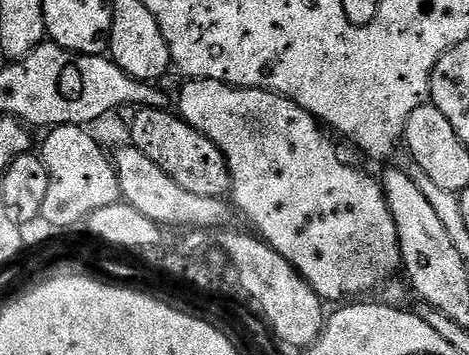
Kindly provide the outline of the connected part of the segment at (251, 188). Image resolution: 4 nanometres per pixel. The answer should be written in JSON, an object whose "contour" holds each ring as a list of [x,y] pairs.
{"contour":[[[207,78],[185,84],[178,94],[177,113],[196,132],[208,136],[226,158],[233,209],[250,221],[249,229],[257,237],[302,273],[303,280],[322,299],[330,303],[349,294],[362,294],[389,274],[399,273],[402,253],[396,222],[392,220],[381,181],[369,178],[358,166],[346,166],[338,155],[337,144],[330,139],[331,131],[319,119],[300,108],[300,104],[271,90],[249,90]]]}

